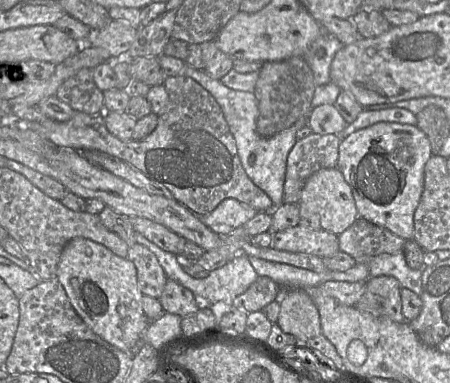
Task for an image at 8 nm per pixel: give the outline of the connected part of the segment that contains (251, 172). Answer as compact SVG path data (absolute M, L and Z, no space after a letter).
M185 64L185 75L202 85L215 98L233 134L238 155L248 177L271 198L274 206L283 203L284 182L288 154L297 142L297 131L308 124L307 117L301 117L293 126L270 138L261 137L256 128L258 117L257 100L253 92L239 91L225 86L220 80L211 78L204 70Z

